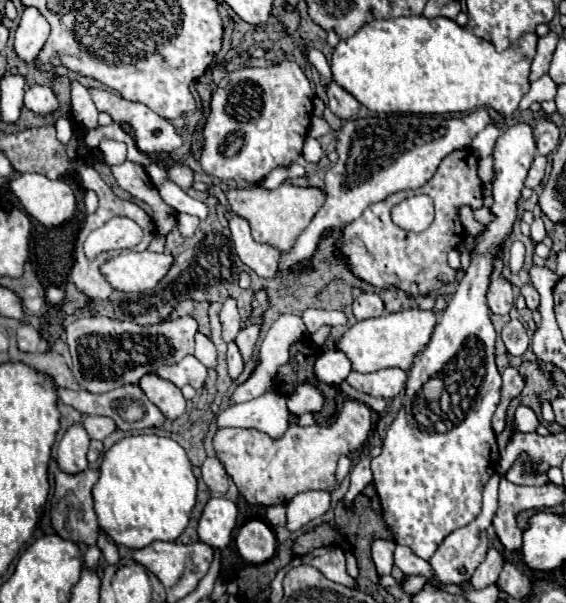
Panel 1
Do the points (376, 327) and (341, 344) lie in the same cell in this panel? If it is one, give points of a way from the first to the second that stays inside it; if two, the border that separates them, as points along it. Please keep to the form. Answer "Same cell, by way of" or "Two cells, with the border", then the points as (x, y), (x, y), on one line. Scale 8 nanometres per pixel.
Same cell, by way of (359, 342)

